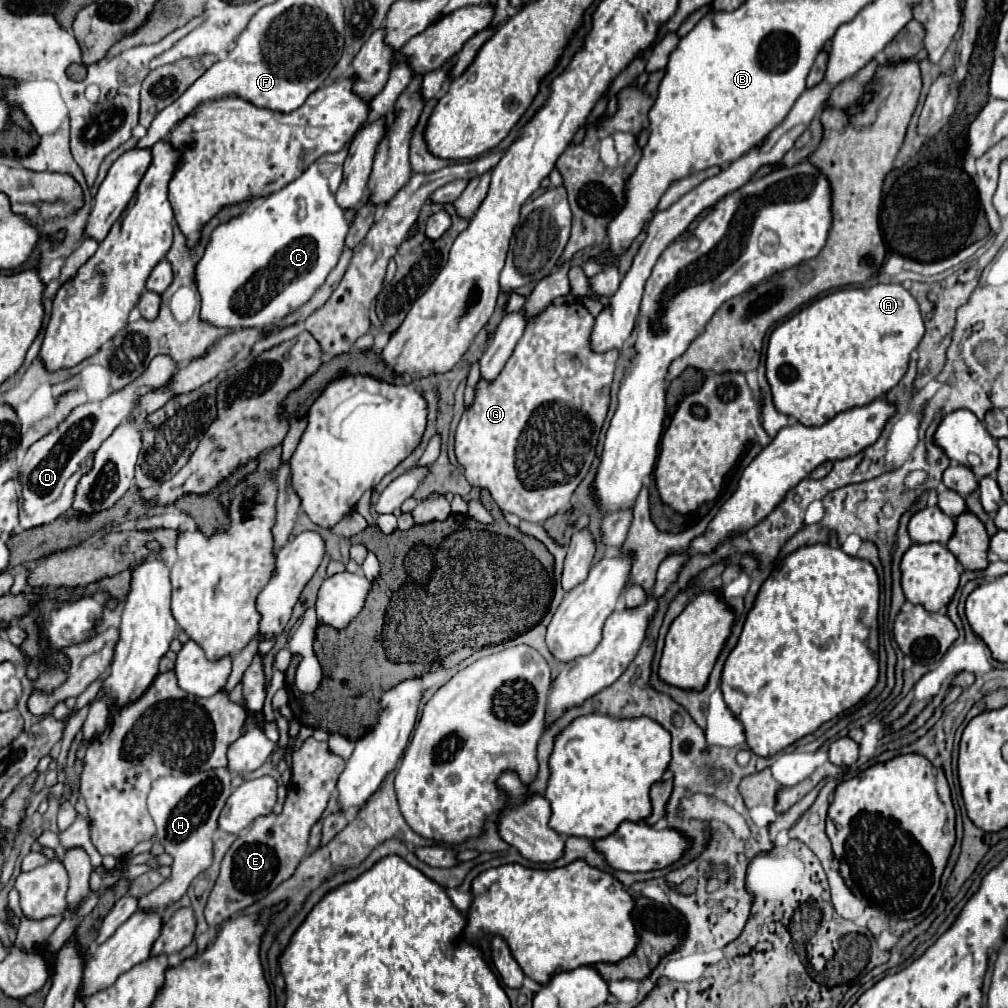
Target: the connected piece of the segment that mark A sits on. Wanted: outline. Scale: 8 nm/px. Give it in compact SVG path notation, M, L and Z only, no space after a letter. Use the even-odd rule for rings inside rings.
M875 284L871 288L845 288L823 296L783 324L779 324L767 346L767 380L775 408L795 416L805 426L821 426L841 412L865 406L889 392L905 376L911 352L919 346L925 324L917 300L901 284Z

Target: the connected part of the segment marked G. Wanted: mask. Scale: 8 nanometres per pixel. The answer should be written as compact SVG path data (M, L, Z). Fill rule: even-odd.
M573 302L573 304L561 304L561 306L549 306L545 308L533 322L527 324L521 340L517 342L515 346L515 352L513 356L509 358L509 362L505 364L503 372L497 376L495 382L479 382L477 384L477 396L475 396L475 402L471 408L465 410L465 414L461 416L461 422L457 426L457 432L455 432L455 454L457 454L457 460L459 460L459 466L463 466L465 470L465 478L471 486L477 486L477 488L487 488L493 496L493 500L497 502L497 506L507 514L517 514L521 520L527 520L527 522L545 522L547 518L555 516L559 510L563 510L567 504L569 504L569 498L573 494L573 490L579 486L579 482L585 478L585 474L589 472L591 468L591 462L595 458L595 446L597 446L597 438L599 438L599 432L601 432L601 426L603 426L603 420L607 416L607 408L609 408L609 388L611 388L611 380L613 380L613 372L615 372L615 364L617 364L617 358L619 358L619 352L617 350L611 350L611 352L605 352L605 354L595 354L591 352L589 348L589 336L591 336L591 328L593 328L593 316L591 312L581 304L581 302ZM563 352L573 352L573 356L577 356L579 360L579 370L569 376L569 378L563 378L559 376L559 372L555 370L555 360L557 356L561 356Z

